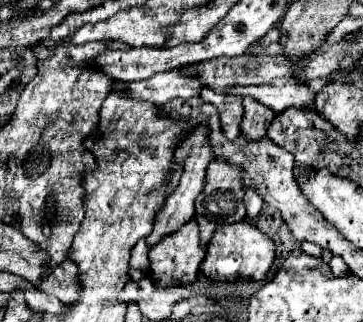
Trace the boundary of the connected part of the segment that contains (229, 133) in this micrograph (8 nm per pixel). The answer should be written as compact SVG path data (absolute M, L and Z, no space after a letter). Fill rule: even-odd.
M203 88L201 100L217 106L219 116L221 116L221 128L223 128L225 136L229 140L235 140L241 134L241 112L243 112L241 98L233 96L233 94L215 92L213 88Z

